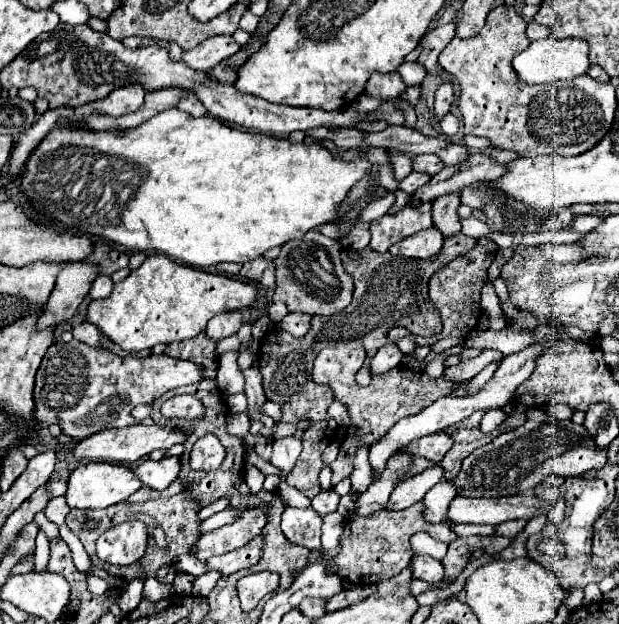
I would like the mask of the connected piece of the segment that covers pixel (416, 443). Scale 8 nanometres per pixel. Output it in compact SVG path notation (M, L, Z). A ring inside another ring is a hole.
M439 432L439 434L433 434L433 436L423 436L423 438L413 440L407 446L407 452L413 454L413 456L427 458L433 464L439 464L443 460L443 456L451 450L451 446L453 446L453 438Z

